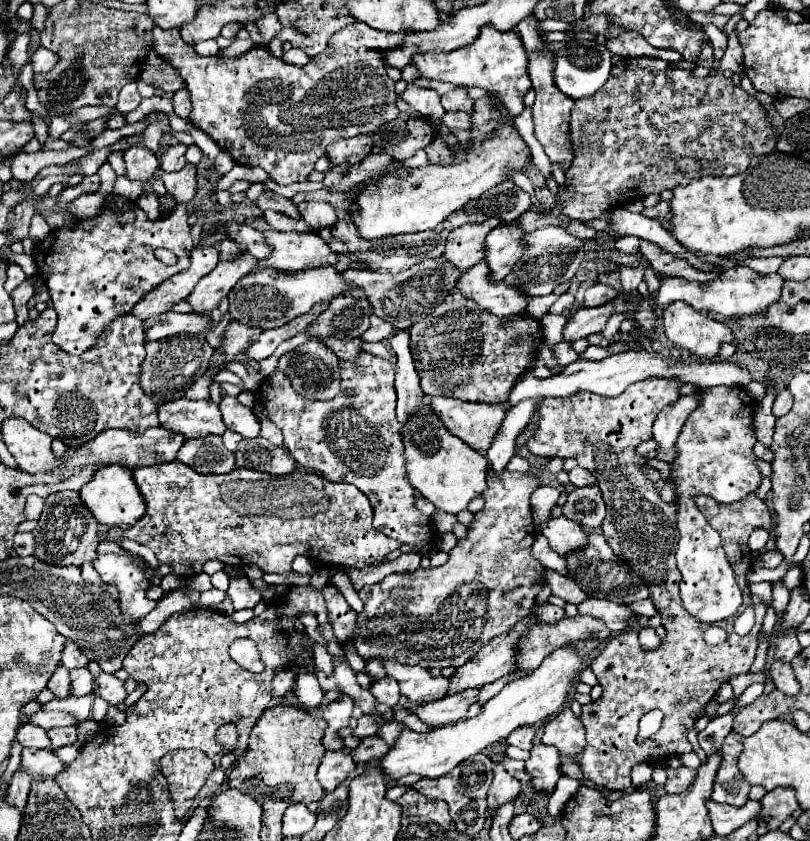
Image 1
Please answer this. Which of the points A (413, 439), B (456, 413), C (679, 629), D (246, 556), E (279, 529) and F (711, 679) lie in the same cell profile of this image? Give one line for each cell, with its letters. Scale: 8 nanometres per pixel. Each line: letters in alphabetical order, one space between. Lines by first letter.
A
B
C F
D E

